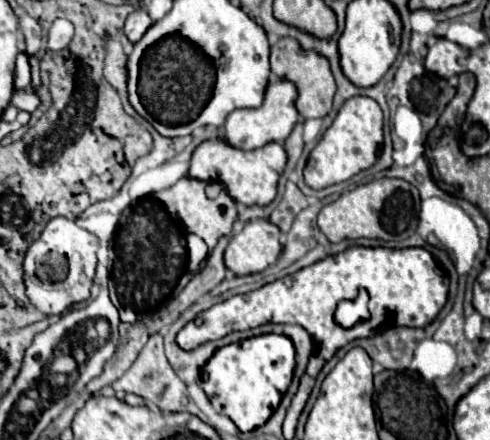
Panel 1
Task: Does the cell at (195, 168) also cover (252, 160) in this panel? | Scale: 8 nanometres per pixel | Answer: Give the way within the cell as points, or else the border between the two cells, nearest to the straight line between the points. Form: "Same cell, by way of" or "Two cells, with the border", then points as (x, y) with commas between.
Same cell, by way of (220, 165)

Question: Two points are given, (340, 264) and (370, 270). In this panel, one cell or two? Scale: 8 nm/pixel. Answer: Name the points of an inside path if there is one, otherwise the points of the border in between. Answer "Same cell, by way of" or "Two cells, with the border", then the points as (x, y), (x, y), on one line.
Same cell, by way of (367, 266)

